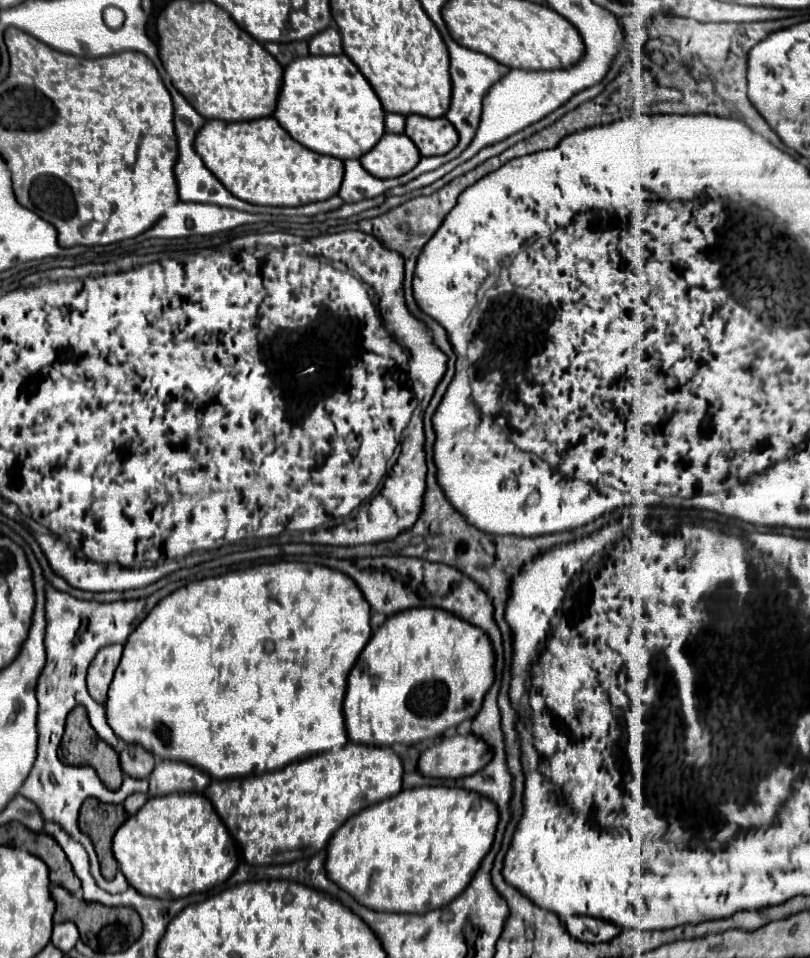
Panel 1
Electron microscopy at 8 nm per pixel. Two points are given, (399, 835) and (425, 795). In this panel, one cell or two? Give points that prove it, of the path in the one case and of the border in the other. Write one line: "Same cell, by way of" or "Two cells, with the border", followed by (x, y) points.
Same cell, by way of (404, 825), (410, 798)

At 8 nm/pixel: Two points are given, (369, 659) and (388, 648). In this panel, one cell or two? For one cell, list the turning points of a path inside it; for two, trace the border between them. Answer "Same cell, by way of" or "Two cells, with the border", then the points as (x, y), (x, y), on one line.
Same cell, by way of (381, 659)

